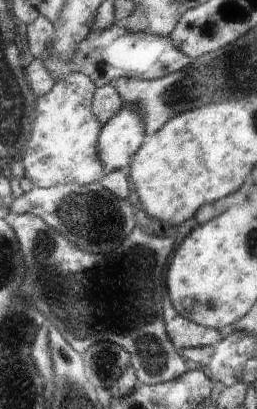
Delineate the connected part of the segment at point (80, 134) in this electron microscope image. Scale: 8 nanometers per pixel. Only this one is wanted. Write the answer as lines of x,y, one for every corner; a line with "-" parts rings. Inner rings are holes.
69,73
51,91
36,100
36,118
29,148
23,154
27,178
33,186
49,188
60,184
90,185
104,175
100,161
99,138
103,125
93,114
96,83
83,73

